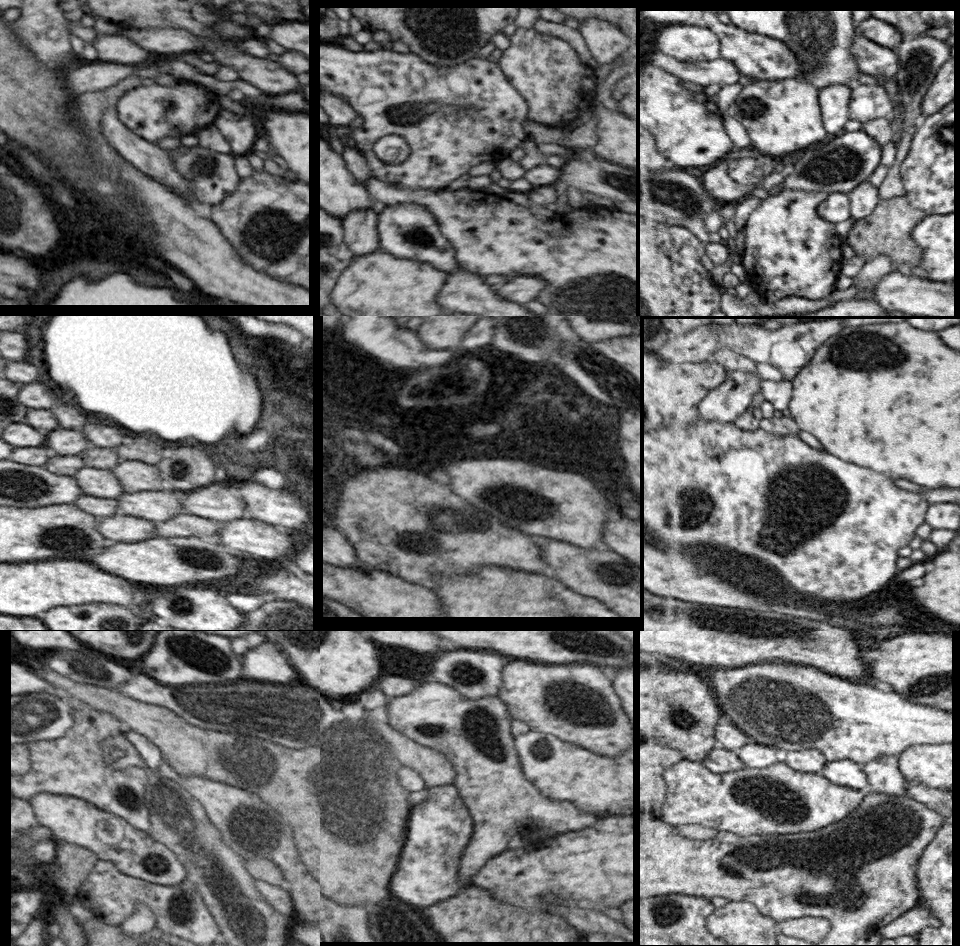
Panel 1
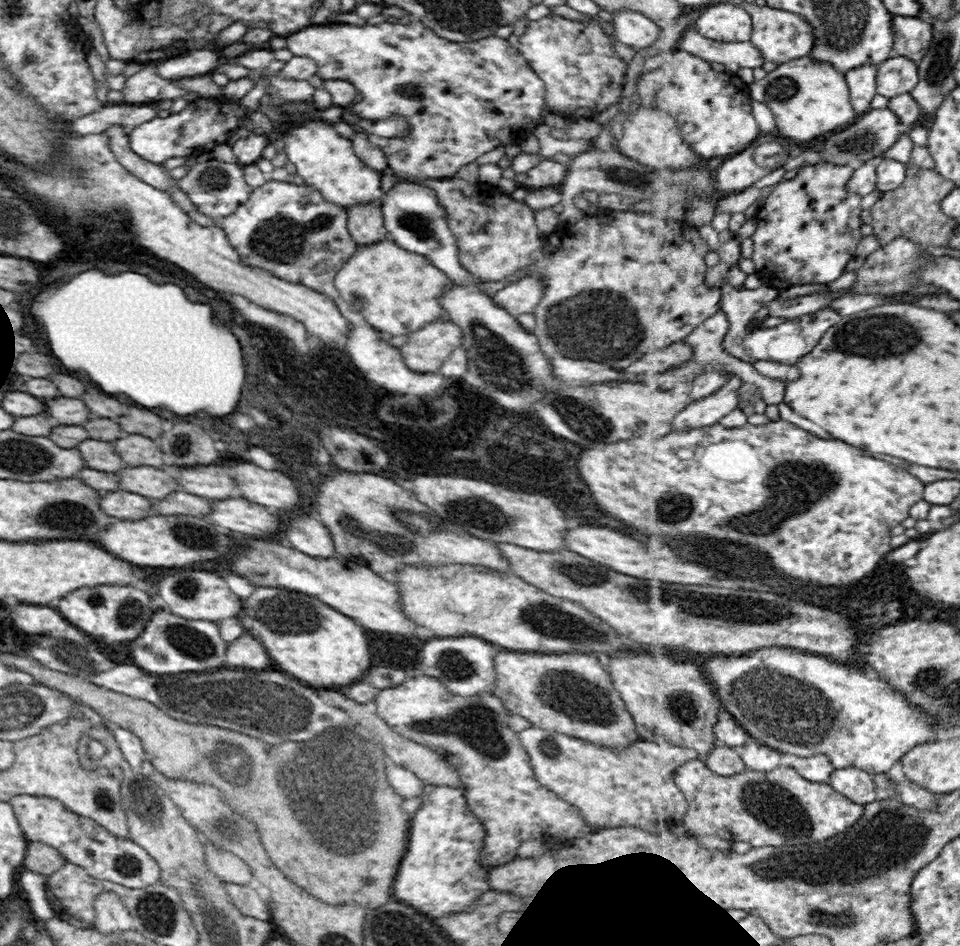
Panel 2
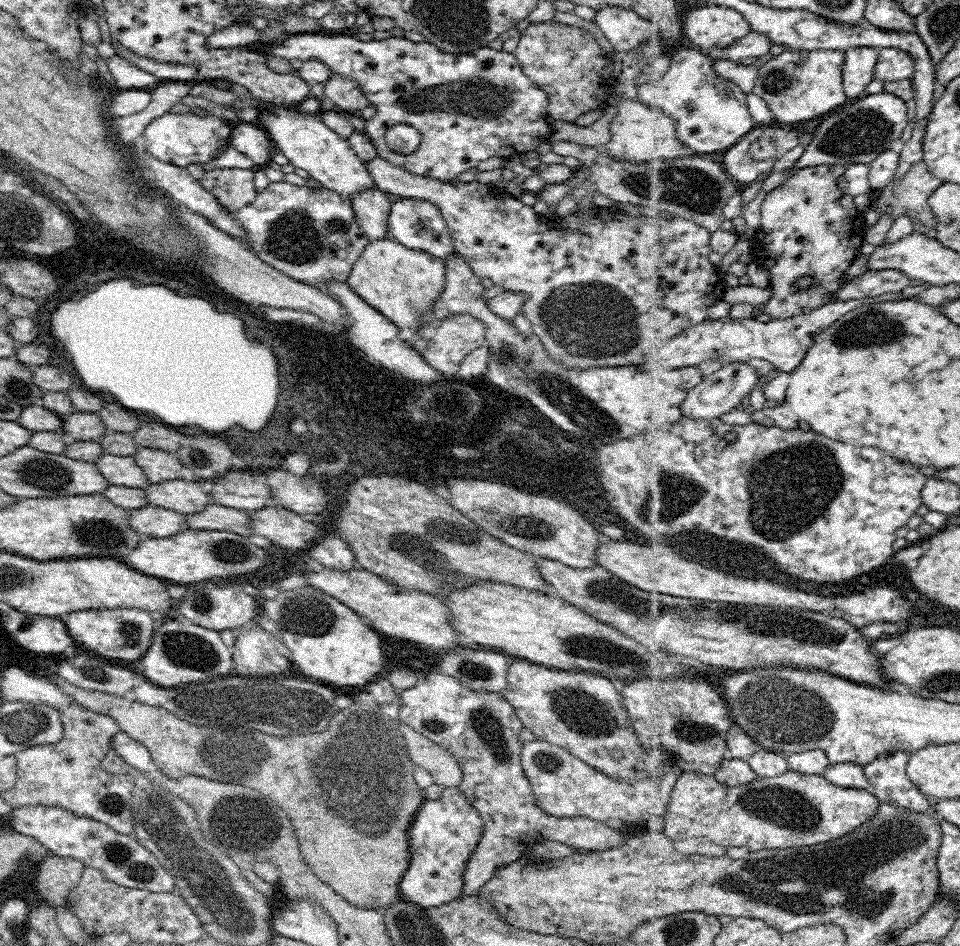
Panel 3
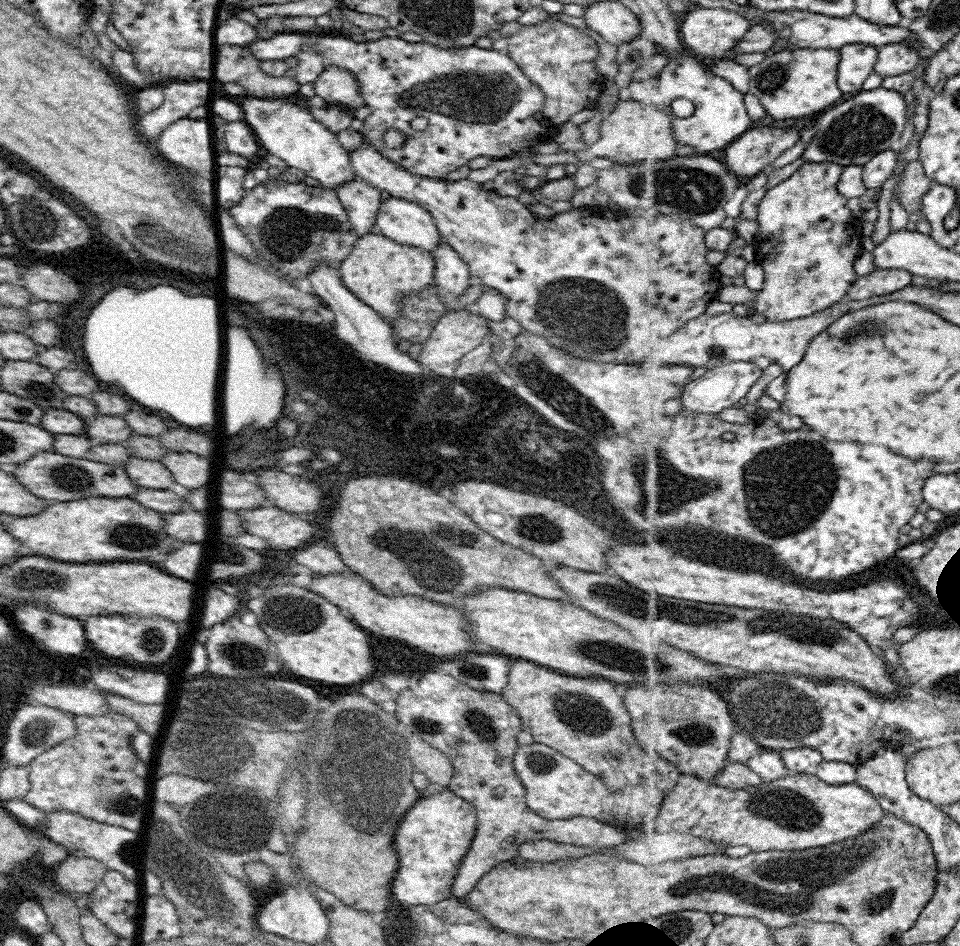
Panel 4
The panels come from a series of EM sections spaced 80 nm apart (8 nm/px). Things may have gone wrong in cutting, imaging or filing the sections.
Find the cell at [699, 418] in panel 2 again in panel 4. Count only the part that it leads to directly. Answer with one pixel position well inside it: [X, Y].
[721, 387]

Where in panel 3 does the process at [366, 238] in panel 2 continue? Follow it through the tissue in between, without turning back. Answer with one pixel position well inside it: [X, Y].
[369, 207]

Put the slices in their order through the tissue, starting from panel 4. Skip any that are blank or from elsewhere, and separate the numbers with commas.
4, 3, 1, 2

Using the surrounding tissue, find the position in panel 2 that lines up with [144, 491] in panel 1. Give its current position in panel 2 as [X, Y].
[154, 468]

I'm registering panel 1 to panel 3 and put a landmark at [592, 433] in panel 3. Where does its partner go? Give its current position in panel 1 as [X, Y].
[620, 398]

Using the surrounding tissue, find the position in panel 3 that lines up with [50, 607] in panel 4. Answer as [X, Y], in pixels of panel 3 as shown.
[33, 605]

